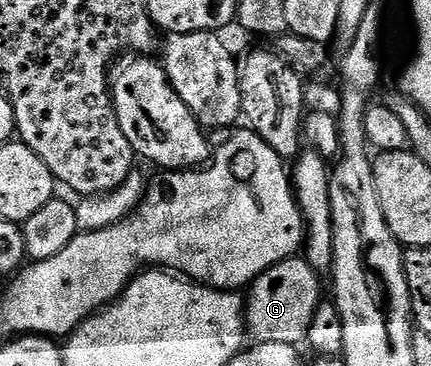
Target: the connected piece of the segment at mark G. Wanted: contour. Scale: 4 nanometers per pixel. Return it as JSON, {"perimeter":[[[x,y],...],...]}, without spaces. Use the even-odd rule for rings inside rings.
{"perimeter":[[[301,256],[283,260],[263,272],[247,290],[245,328],[248,337],[257,344],[270,342],[297,346],[304,343],[309,336],[315,308],[323,301],[320,281],[322,282],[322,279],[317,271]]]}

